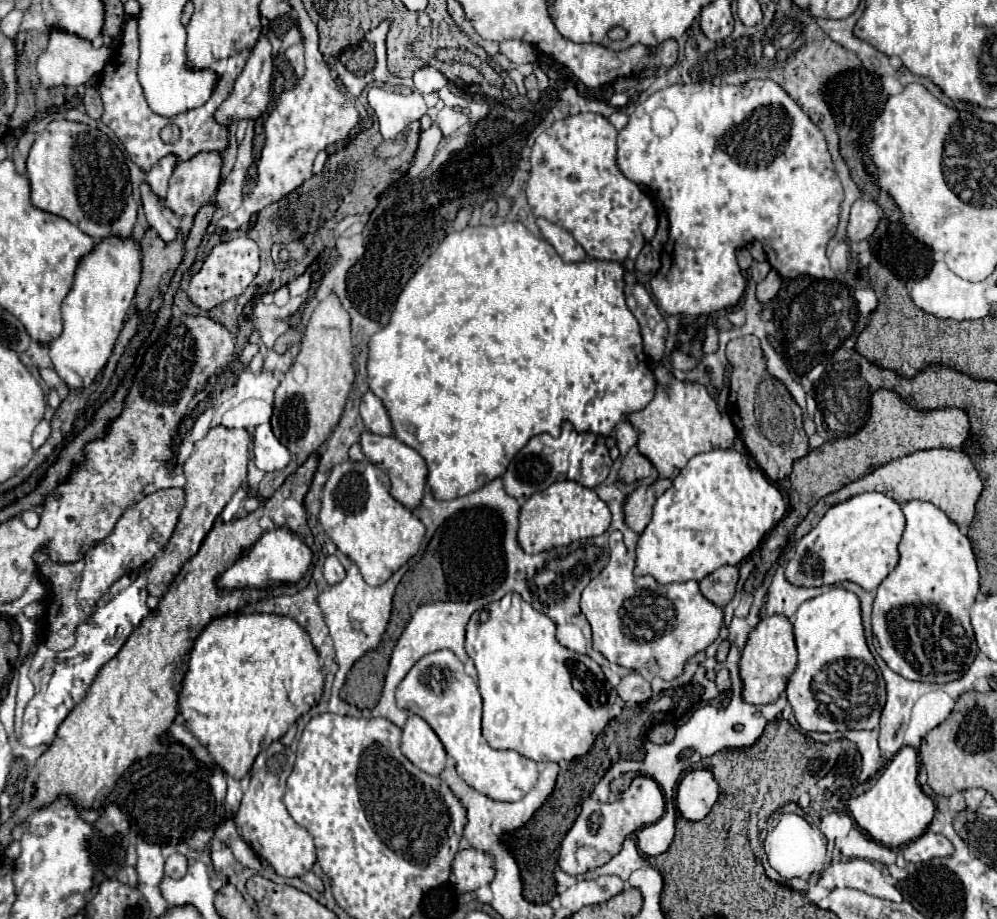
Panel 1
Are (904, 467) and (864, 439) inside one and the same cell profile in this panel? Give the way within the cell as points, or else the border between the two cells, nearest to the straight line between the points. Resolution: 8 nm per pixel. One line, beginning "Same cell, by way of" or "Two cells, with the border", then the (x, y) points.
Two cells, with the border (867, 475), (874, 471), (874, 469), (885, 465), (888, 461), (900, 459), (900, 457), (905, 457), (925, 449)

